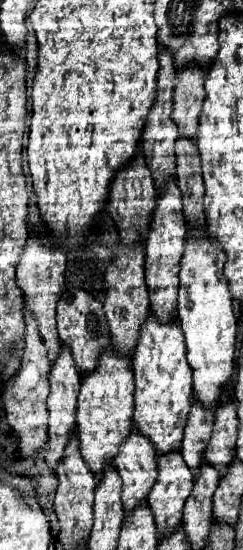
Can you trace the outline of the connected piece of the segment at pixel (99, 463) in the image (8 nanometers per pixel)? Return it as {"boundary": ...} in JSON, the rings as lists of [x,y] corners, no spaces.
{"boundary":[[[107,348],[107,352],[99,360],[99,368],[91,374],[87,374],[81,382],[81,392],[77,400],[77,434],[79,434],[79,450],[83,460],[87,462],[89,470],[101,478],[101,472],[107,464],[113,464],[113,458],[119,452],[119,446],[125,442],[125,438],[133,430],[133,420],[131,416],[134,413],[134,377],[131,369],[131,360],[129,358],[119,358],[113,348]]]}

